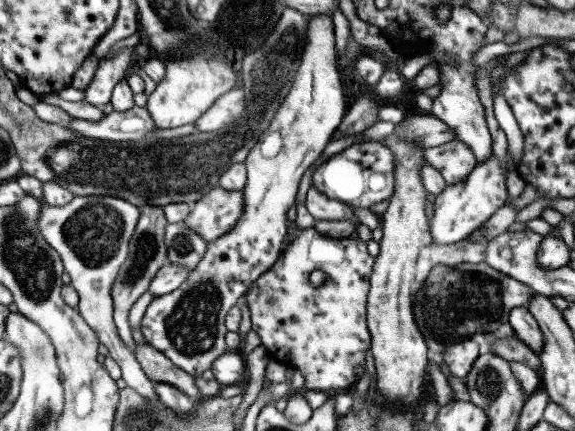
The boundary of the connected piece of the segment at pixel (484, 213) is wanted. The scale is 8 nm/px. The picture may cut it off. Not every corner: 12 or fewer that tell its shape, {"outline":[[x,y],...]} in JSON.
{"outline":[[491,153],[432,195],[434,243],[461,242],[509,198]]}

